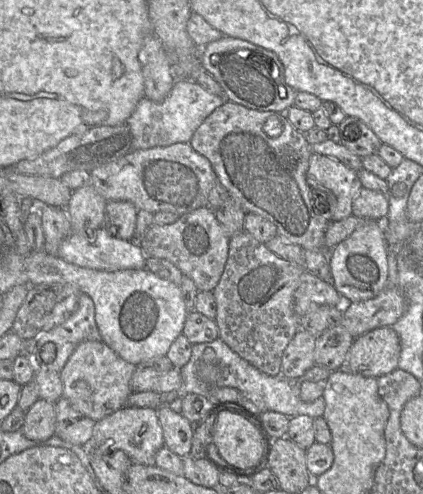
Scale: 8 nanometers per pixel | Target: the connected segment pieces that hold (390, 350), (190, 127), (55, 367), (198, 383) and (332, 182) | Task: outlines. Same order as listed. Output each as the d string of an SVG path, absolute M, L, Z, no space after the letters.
M392 327L373 329L354 339L345 369L363 376L379 378L396 368L401 344Z
M177 79L163 101L154 102L146 97L139 100L125 123L131 134L131 151L189 143L203 121L226 101L224 96L208 92L194 80Z
M81 293L75 312L62 324L35 339L35 351L28 356L32 357L36 369L60 373L78 344L83 341L102 341L95 321L93 300Z
M222 339L212 342L193 344L191 357L187 364L180 368L182 376L182 392L195 393L206 397L218 387L233 387L250 399L261 411L275 411L288 417L308 415L313 418L322 417L325 401L319 397L312 402L305 402L300 397L299 380L289 380L284 376L270 376L253 366L234 352Z
M313 153L307 171L307 183L312 190L328 194L333 207L333 221L352 215L352 204L362 188L356 171L325 155Z

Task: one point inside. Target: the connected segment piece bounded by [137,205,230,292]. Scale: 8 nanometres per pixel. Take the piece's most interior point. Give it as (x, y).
(196, 244)

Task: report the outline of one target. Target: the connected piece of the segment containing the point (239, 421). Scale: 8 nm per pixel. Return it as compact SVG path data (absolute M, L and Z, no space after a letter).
M223 411L213 425L212 444L225 463L249 467L257 462L263 449L262 439L247 419L230 411Z

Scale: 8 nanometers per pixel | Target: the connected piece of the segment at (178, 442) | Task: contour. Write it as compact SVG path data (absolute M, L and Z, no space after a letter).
M161 405L157 409L157 415L163 430L164 445L180 457L190 455L193 423L173 411L169 405Z

